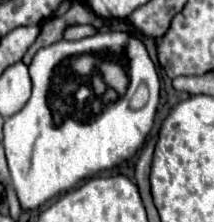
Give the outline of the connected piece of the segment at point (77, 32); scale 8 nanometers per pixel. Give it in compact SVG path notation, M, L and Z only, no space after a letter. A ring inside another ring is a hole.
M73 25L65 31L65 39L85 39L95 33L99 33L99 29L93 25Z

